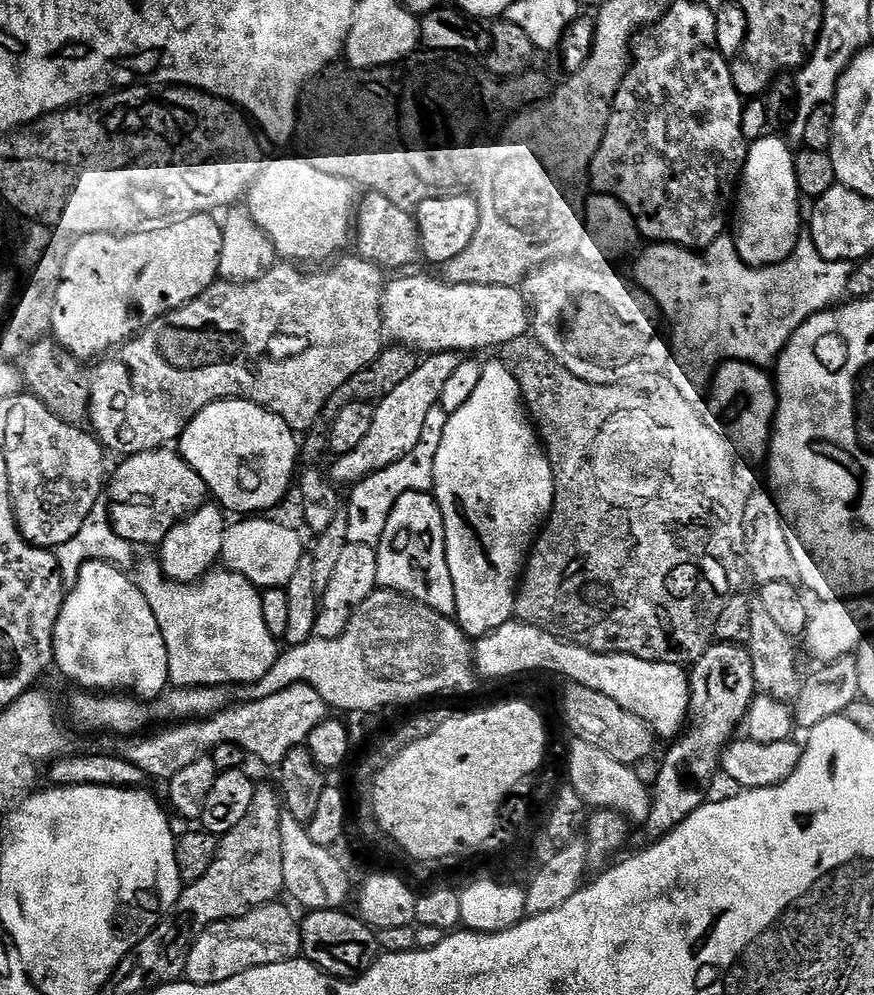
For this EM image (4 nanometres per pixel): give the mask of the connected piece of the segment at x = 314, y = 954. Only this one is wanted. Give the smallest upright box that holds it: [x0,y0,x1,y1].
[300,908,382,974]

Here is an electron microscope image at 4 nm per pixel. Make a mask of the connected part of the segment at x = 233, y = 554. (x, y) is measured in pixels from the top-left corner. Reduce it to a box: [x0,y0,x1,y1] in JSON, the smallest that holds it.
[222,518,306,590]

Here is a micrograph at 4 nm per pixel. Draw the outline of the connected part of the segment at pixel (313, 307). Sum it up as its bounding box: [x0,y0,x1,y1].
[90,254,386,454]

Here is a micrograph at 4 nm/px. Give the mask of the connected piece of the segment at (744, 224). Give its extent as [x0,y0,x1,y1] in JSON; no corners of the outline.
[738,134,802,268]

